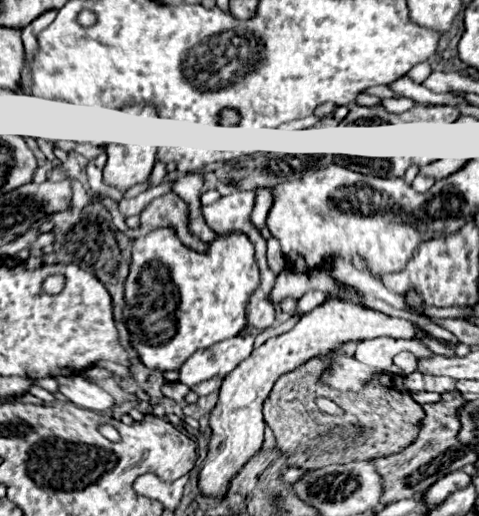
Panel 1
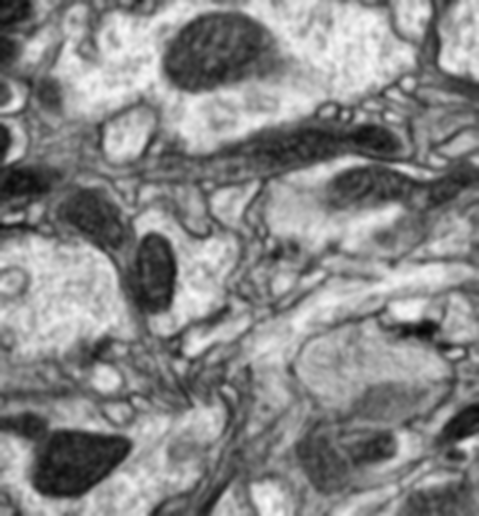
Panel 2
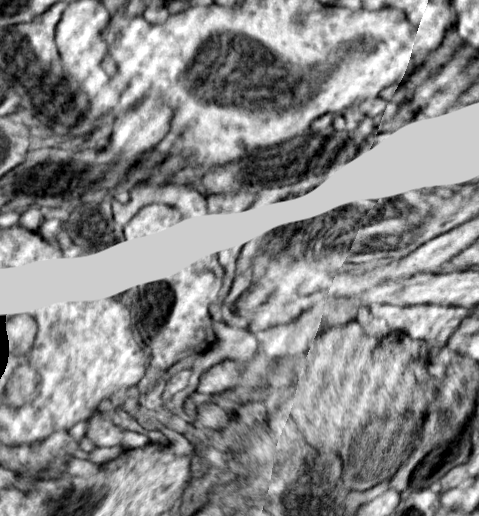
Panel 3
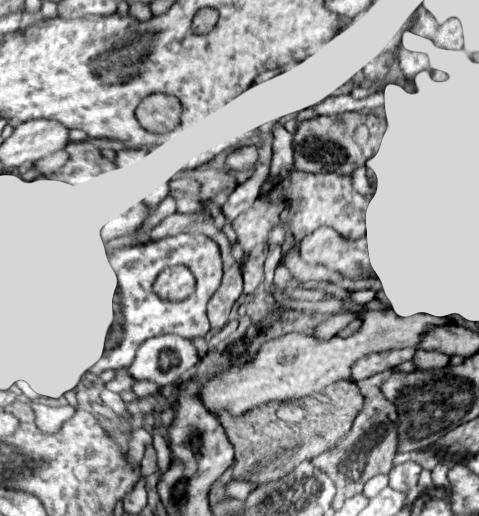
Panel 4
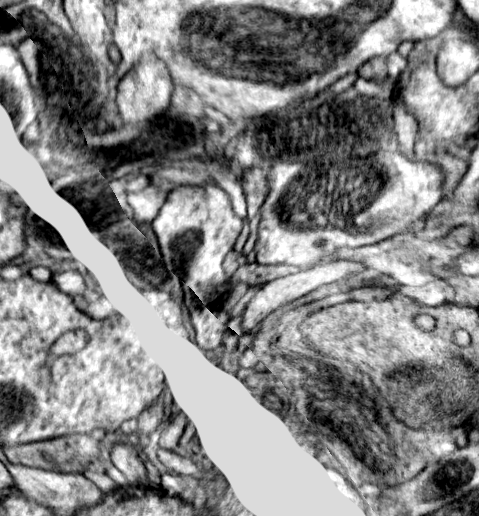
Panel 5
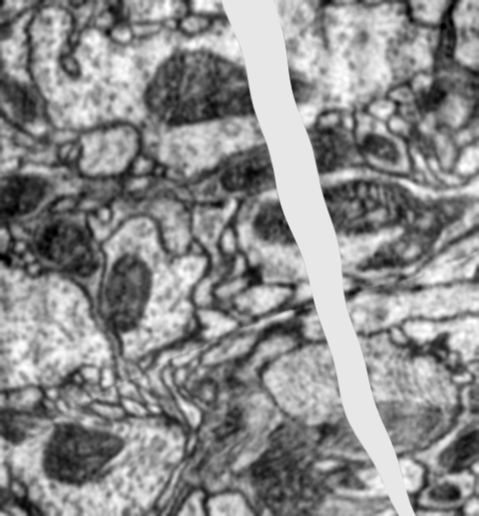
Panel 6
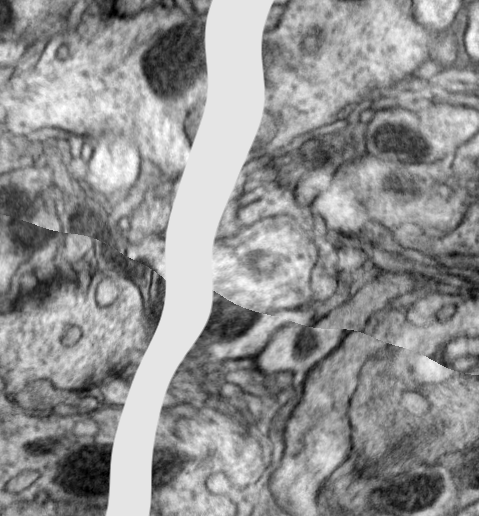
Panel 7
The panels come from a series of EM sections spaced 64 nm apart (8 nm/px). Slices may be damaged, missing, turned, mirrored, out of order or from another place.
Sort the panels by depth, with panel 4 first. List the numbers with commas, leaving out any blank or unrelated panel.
4, 7, 1, 2, 6, 3, 5

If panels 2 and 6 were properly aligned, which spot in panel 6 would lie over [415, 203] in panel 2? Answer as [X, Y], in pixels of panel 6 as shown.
[419, 224]

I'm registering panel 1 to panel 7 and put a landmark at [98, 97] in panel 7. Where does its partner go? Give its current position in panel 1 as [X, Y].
[121, 74]

